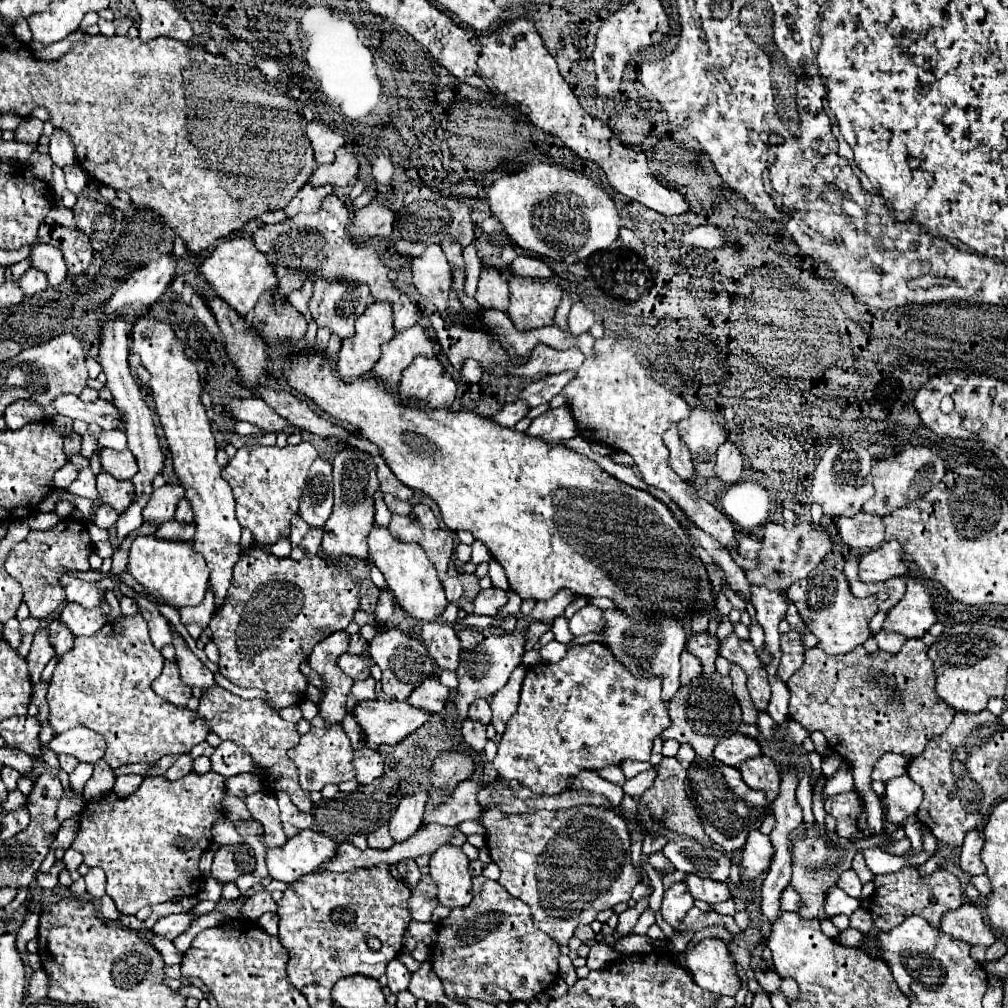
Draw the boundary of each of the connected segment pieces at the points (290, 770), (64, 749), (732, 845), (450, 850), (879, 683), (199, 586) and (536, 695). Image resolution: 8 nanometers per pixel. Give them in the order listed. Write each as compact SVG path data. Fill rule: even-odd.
M219 684L203 690L197 712L205 718L211 732L215 732L221 740L231 740L251 752L253 760L259 766L263 766L263 776L269 782L269 792L287 790L287 794L291 796L293 804L299 810L303 810L303 812L311 810L309 792L305 792L299 786L295 764L287 758L287 750L299 742L299 734L295 730L295 724L285 722L265 700L261 700L261 698L243 700L243 698L227 692L225 688L221 688Z
M75 726L63 734L57 734L49 742L49 748L55 754L71 754L79 762L95 764L105 754L105 738L85 726Z
M699 758L687 768L685 778L685 792L699 812L699 818L703 822L703 828L707 836L719 844L727 854L741 848L749 836L751 830L759 830L761 822L767 814L771 814L771 804L767 802L765 794L759 790L751 790L737 768L725 766L723 762L717 762L711 758Z
M441 846L431 854L429 874L439 886L437 898L439 904L447 908L467 906L471 902L471 880L469 874L469 858L461 848Z
M911 638L899 654L887 654L881 650L867 652L863 646L857 646L851 652L839 656L829 656L821 648L807 649L801 670L797 670L791 680L787 680L787 688L791 692L789 716L803 724L809 732L823 732L831 750L837 752L845 762L849 762L855 776L855 788L867 808L867 822L873 834L881 834L883 810L879 796L869 786L869 774L873 770L873 764L885 752L895 752L911 758L917 756L919 752L923 752L929 738L947 730L955 714L955 710L935 694L935 670L933 662L927 658L927 646L919 638Z
M155 534L137 536L133 540L129 550L127 570L141 586L159 592L175 608L199 604L205 596L209 582L209 570L205 566L205 560L201 554L193 550L191 542L169 542L155 538Z
M591 642L569 648L567 656L557 664L539 664L527 670L519 708L509 718L501 742L497 744L493 766L501 778L519 780L539 796L559 794L559 790L569 788L569 778L579 770L619 766L623 758L649 760L653 740L669 728L669 724L671 718L667 714L667 704L661 700L659 678L635 678L605 646Z

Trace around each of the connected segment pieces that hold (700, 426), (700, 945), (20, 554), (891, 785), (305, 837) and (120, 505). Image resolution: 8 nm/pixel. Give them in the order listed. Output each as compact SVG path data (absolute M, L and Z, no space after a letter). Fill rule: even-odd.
M691 406L689 418L679 422L679 434L691 454L715 454L727 440L727 426L715 414Z
M703 938L685 952L685 966L693 980L709 992L735 996L741 988L737 968L731 964L727 944L715 938Z
M61 520L55 528L31 530L25 540L17 542L11 548L5 568L13 578L19 580L23 588L23 600L29 606L31 616L45 620L65 602L65 594L59 584L61 576L67 570L87 572L91 552L93 552L93 542L87 534L87 526L81 520Z
M907 774L885 782L885 788L885 820L901 826L907 816L917 812L919 802L923 798L923 790L919 790L919 784L915 784Z
M301 830L299 834L287 838L287 842L279 848L267 850L267 868L273 880L291 884L297 882L301 876L313 872L323 860L335 856L337 842L313 832Z
M111 474L97 476L97 490L101 500L113 506L119 514L135 500L133 484L129 480L115 480Z

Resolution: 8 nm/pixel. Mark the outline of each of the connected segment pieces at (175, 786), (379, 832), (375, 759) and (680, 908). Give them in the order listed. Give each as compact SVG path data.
M213 770L207 774L189 772L179 780L169 780L167 776L145 778L143 784L127 798L119 798L117 794L109 792L97 802L87 802L79 816L77 838L71 846L83 854L83 862L87 866L97 866L107 874L107 894L113 898L121 914L133 916L147 904L169 902L173 898L193 896L199 892L199 858L211 846L213 824L223 816L223 796L225 776Z
M381 826L381 828L377 828L375 832L371 832L371 834L367 836L367 840L369 840L369 846L371 846L371 848L377 848L377 850L387 850L387 848L391 848L391 846L395 844L395 840L391 838L387 826Z
M363 746L355 752L355 770L359 784L371 784L375 778L381 778L385 774L385 762L381 754L369 746Z
M685 882L671 884L663 894L663 904L661 904L663 920L669 922L671 926L679 926L681 920L685 918L685 912L691 906L693 906L693 896L689 894L687 884Z

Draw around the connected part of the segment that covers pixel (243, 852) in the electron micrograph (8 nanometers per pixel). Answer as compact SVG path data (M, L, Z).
M233 844L233 846L221 846L215 852L213 868L211 872L221 880L229 882L231 878L237 878L243 872L251 872L255 868L255 856L249 844Z

